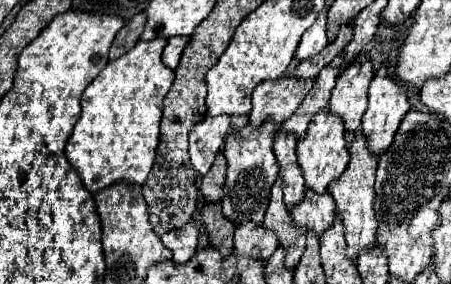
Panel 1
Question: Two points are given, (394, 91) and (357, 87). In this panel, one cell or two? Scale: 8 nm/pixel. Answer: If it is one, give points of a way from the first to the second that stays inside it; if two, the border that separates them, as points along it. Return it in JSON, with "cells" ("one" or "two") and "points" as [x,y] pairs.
{"cells":"two","points":[[360,131],[362,117],[368,106],[369,84],[371,83],[371,80],[374,78],[376,69]]}

